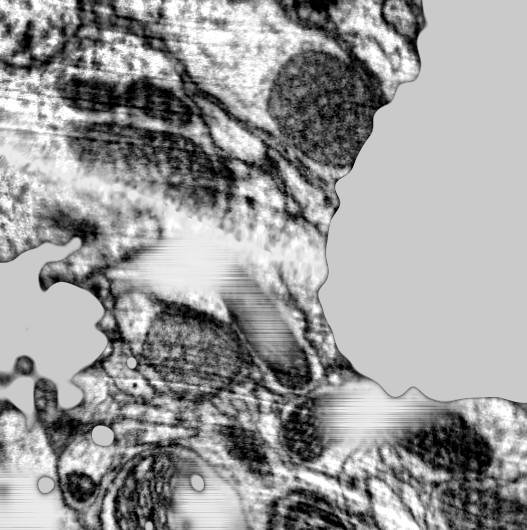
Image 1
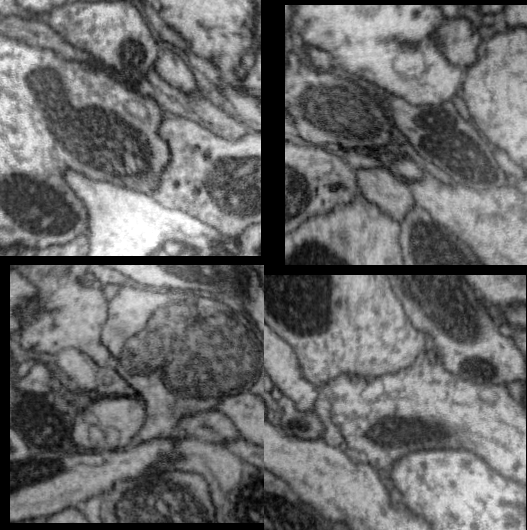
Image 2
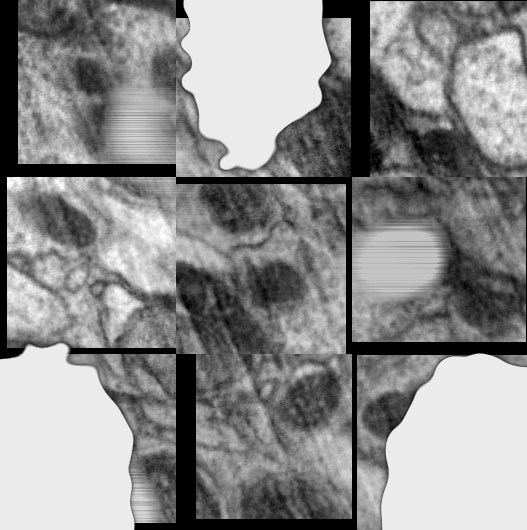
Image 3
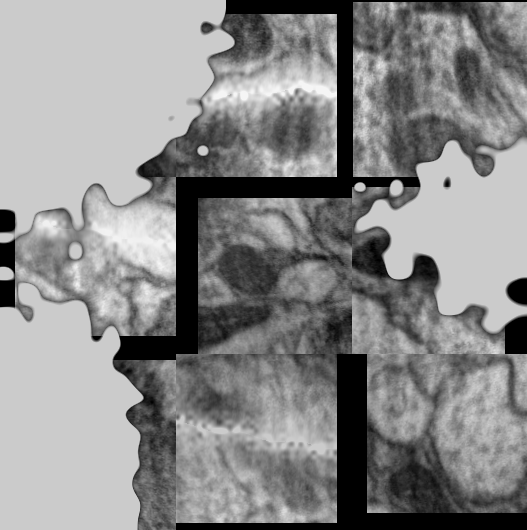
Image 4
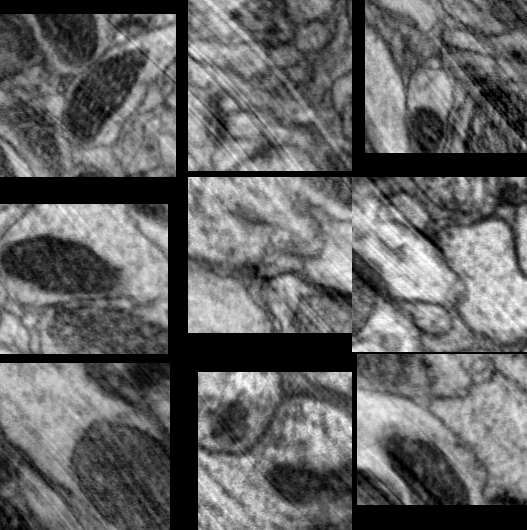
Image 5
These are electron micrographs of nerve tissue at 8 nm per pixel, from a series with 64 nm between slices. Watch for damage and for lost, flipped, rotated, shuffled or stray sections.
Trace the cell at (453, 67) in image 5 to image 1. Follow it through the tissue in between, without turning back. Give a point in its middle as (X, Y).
(130, 433)

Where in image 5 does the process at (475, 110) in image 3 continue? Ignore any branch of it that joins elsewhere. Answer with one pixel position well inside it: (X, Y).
(503, 304)

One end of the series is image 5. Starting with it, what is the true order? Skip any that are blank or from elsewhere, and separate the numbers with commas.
5, 1, 3, 4, 2

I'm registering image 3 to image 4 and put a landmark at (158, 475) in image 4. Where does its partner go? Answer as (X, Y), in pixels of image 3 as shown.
(328, 128)

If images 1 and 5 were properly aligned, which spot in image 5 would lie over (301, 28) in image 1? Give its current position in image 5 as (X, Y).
(106, 398)

